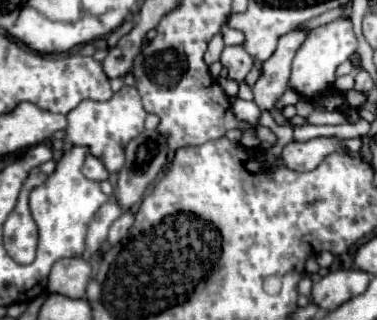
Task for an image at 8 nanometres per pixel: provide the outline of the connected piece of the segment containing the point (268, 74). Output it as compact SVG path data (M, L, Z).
M291 31L283 35L277 43L277 51L263 63L261 75L253 85L255 103L261 109L265 111L275 109L277 99L289 89L291 61L299 45L305 41L305 37L307 37L307 31Z

